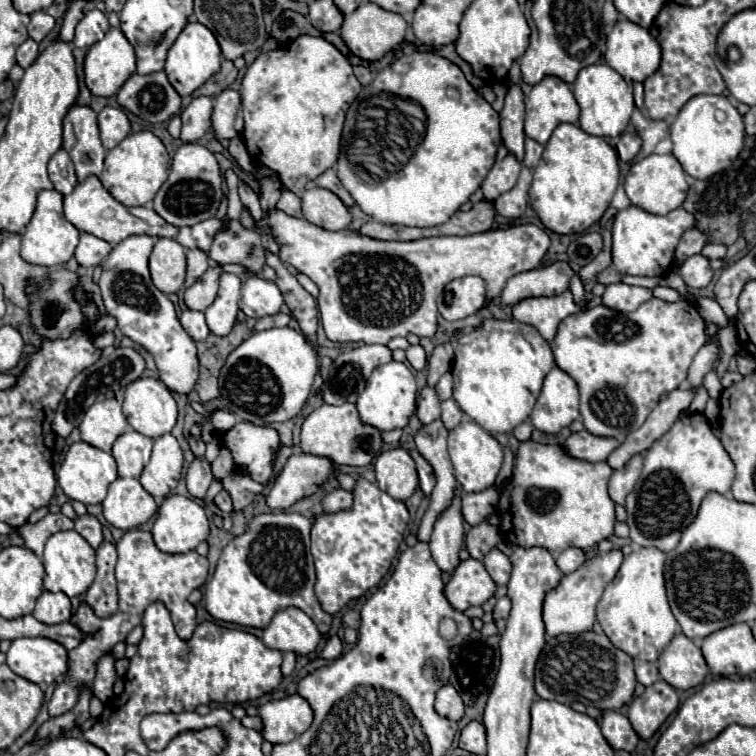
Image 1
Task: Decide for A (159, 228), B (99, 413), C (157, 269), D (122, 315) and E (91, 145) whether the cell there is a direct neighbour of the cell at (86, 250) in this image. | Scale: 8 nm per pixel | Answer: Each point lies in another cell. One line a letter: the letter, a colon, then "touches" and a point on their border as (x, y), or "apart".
A: touches (97, 237)
B: apart
C: apart
D: touches (108, 254)
E: apart

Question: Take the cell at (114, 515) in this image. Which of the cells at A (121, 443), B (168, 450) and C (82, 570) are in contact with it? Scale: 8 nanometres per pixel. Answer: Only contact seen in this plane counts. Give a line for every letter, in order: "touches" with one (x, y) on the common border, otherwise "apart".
A: touches (128, 476)
B: touches (147, 491)
C: apart

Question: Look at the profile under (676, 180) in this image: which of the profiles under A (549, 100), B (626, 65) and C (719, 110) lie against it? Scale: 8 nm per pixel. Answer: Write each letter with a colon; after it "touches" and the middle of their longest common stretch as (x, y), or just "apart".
A: apart
B: apart
C: touches (679, 163)

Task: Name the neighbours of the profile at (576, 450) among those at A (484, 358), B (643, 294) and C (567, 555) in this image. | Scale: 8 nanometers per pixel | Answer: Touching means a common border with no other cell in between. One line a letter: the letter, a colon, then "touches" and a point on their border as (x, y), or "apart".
A: apart
B: apart
C: apart

